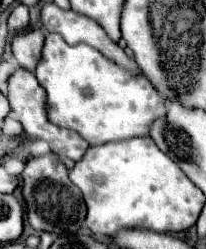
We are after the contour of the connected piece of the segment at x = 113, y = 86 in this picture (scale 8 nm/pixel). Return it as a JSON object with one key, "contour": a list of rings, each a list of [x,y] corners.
{"contour":[[[59,33],[45,37],[43,57],[35,69],[35,77],[47,91],[49,121],[77,131],[89,145],[147,137],[149,125],[157,117],[165,117],[165,103],[143,73],[129,73],[91,45],[69,45]]]}

